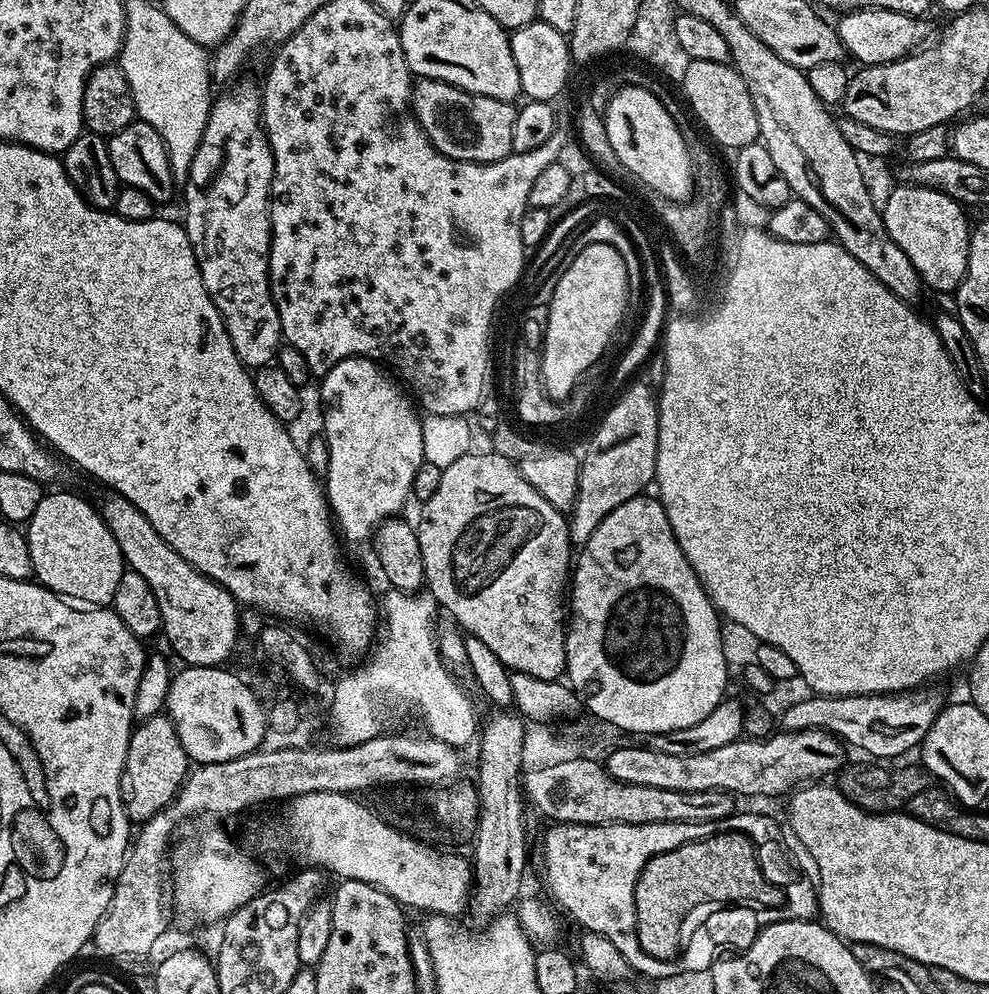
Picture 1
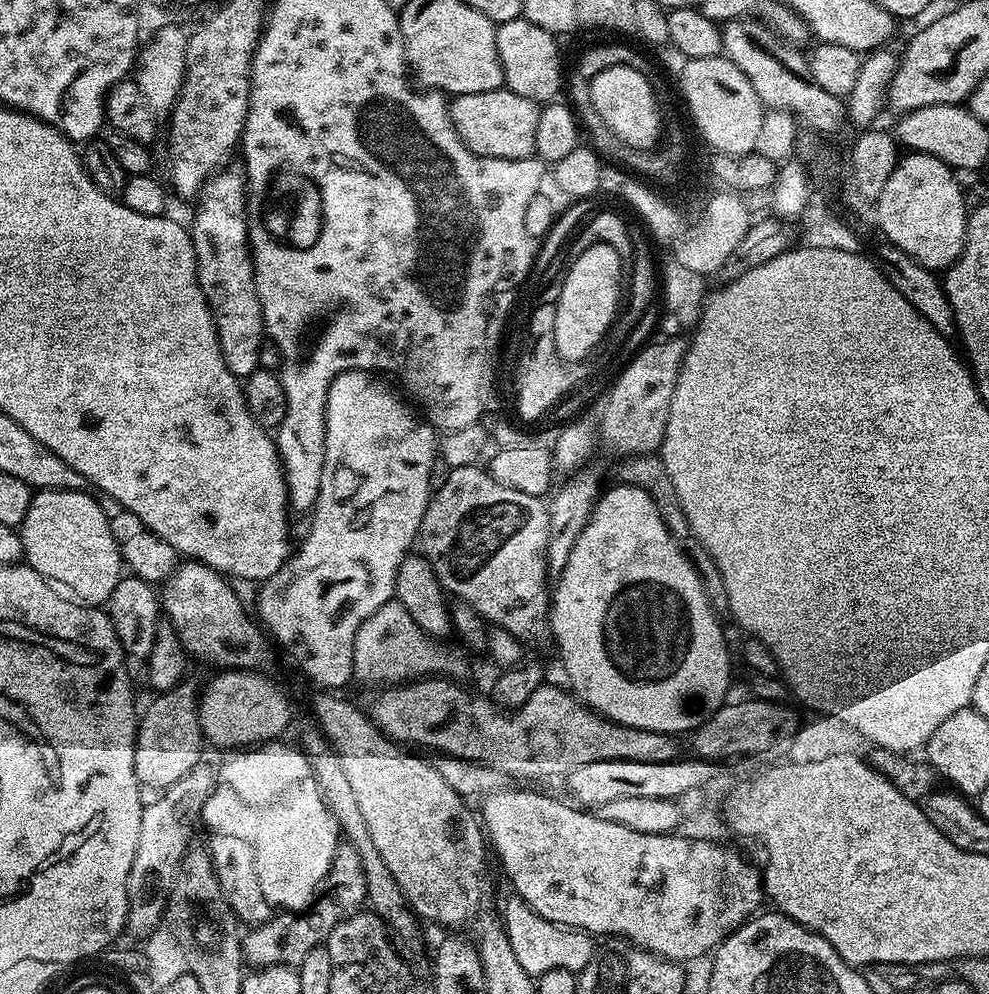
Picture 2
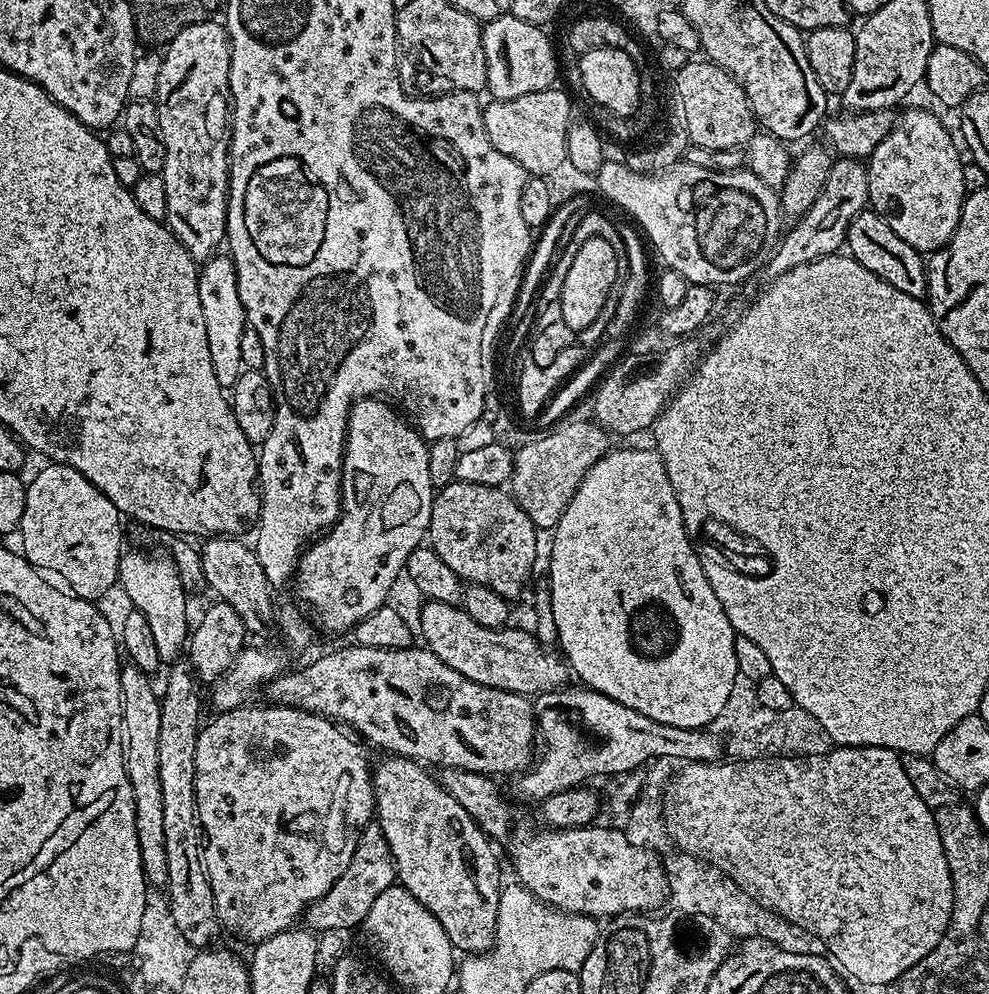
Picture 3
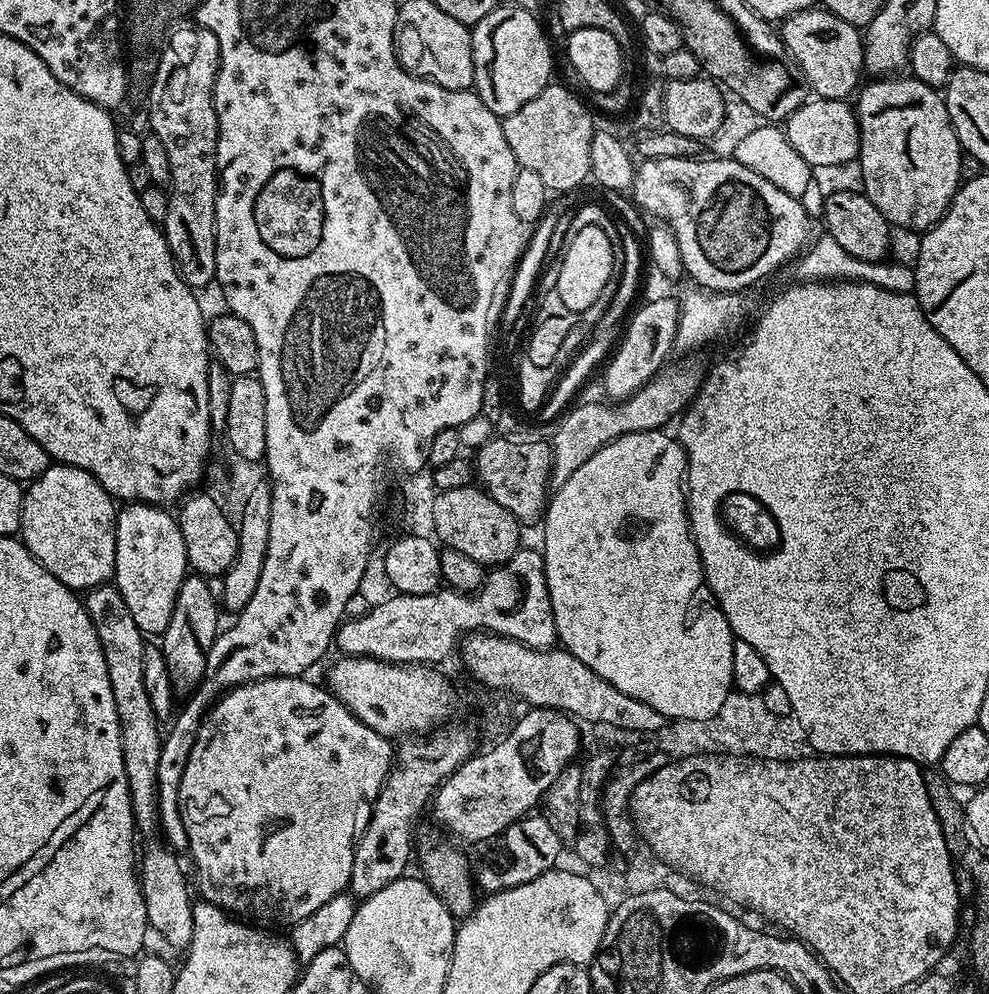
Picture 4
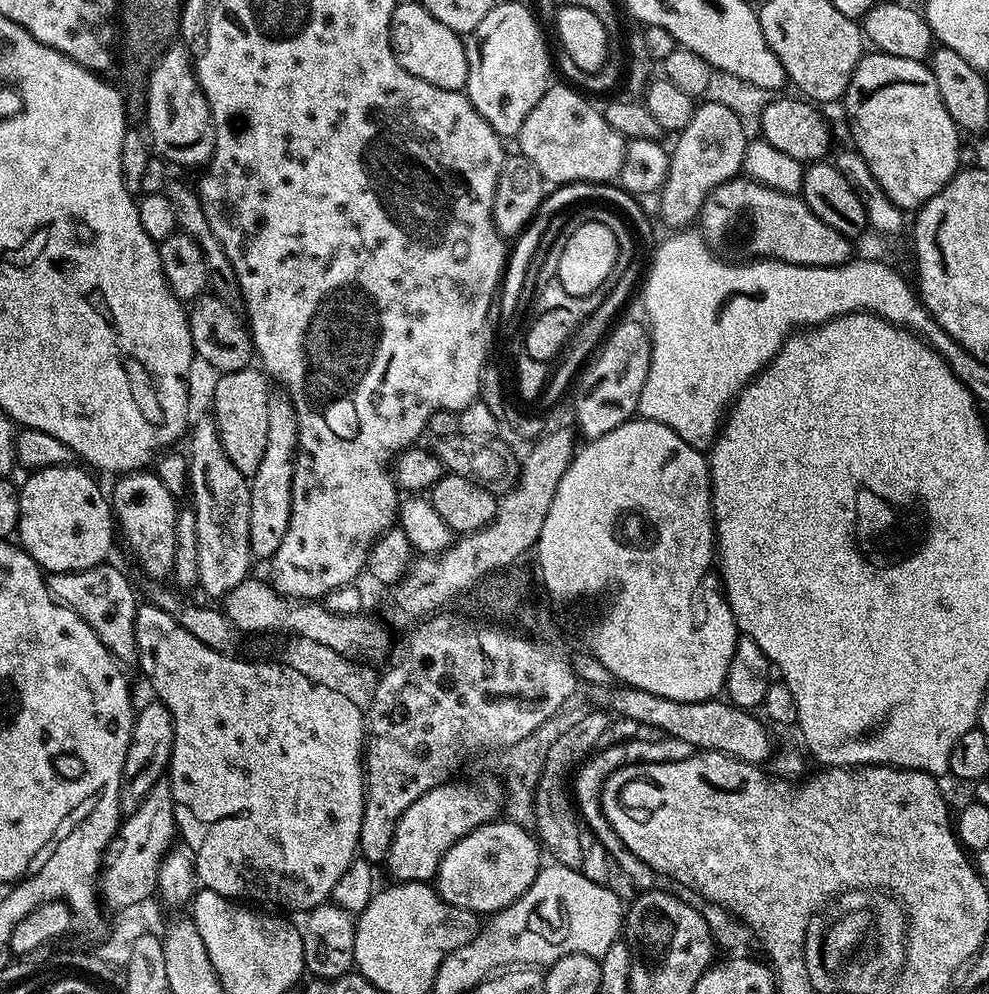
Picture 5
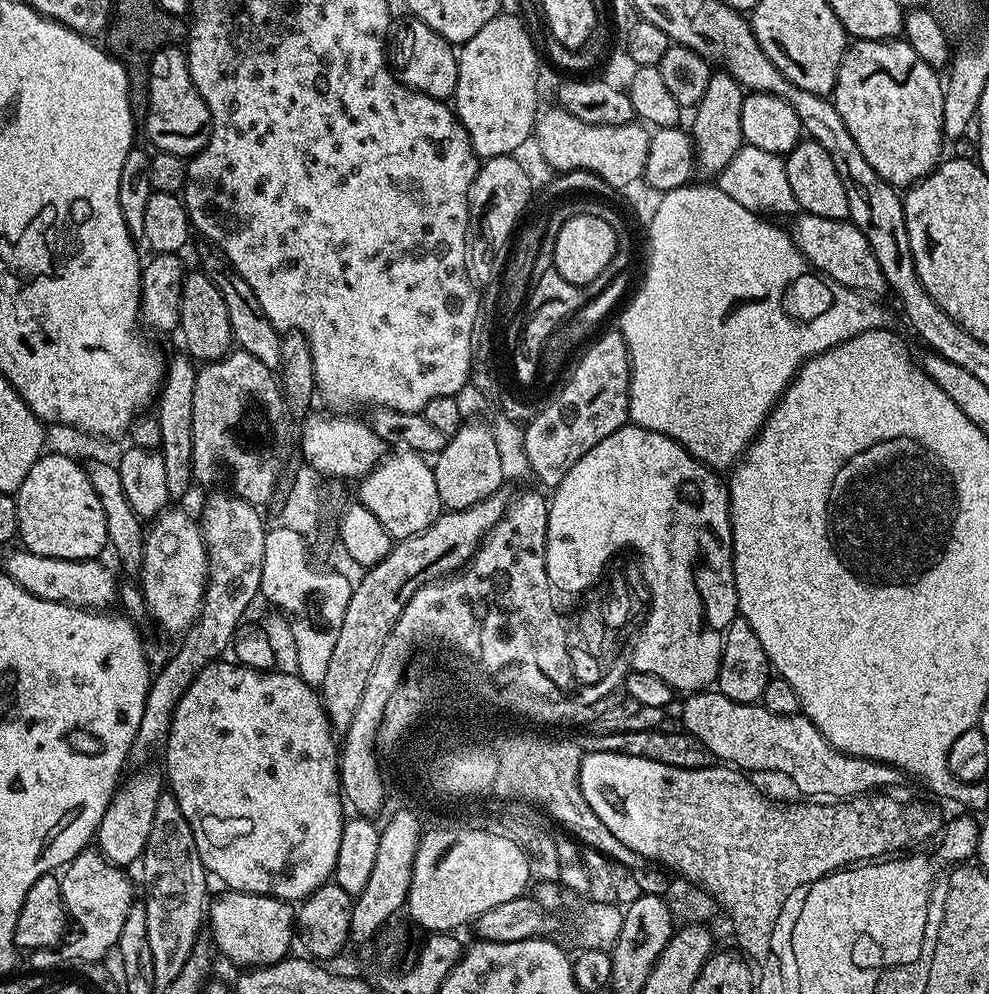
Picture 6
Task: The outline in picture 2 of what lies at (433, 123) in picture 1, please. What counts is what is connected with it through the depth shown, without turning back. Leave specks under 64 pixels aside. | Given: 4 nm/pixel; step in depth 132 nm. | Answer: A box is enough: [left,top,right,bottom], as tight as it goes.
[448,87,541,160]

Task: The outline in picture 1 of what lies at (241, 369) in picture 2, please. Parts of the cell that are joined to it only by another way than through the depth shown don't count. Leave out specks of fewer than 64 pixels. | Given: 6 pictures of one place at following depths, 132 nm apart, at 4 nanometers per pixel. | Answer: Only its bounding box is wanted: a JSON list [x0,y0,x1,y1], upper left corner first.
[182,79,282,370]

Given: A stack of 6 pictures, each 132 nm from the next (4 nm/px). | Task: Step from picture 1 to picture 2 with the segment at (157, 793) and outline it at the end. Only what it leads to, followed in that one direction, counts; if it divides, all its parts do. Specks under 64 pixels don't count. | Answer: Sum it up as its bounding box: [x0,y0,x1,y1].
[135,680,204,786]

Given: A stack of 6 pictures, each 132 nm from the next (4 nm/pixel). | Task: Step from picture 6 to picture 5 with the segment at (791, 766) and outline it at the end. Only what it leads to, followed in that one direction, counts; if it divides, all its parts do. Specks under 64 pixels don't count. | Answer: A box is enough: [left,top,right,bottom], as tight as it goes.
[607,686,774,764]

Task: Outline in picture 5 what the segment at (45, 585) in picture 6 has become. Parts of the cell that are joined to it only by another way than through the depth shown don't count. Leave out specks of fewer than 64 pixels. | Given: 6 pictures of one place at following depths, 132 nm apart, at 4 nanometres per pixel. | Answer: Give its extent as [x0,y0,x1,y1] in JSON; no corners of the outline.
[47,562,138,665]

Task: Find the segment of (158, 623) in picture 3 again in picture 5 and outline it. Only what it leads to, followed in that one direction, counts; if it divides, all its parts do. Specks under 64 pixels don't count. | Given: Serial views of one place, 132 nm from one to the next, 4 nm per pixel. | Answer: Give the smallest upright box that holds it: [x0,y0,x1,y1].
[110,470,178,578]

